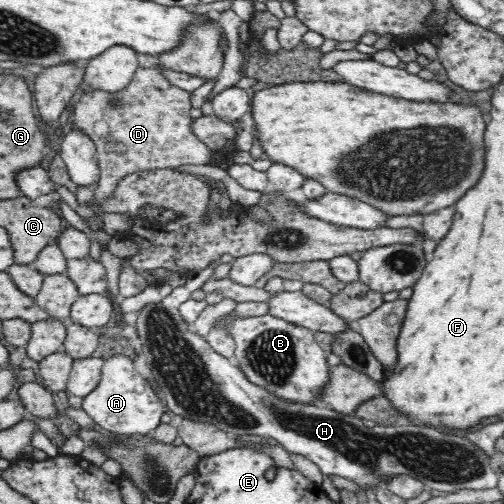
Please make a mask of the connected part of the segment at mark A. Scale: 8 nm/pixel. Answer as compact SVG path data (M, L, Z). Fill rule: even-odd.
M116 353L104 361L98 386L83 397L84 409L94 422L109 434L133 434L148 436L160 424L164 404L157 395L155 385L140 375L133 365L134 359Z

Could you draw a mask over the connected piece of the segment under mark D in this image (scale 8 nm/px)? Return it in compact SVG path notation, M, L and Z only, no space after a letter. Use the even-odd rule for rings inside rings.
M139 66L126 88L122 88L118 92L106 92L96 88L96 90L84 93L73 106L72 129L83 132L85 136L94 141L94 146L97 148L96 159L99 162L100 176L93 198L86 207L93 211L93 218L97 222L99 231L105 232L103 216L106 212L101 209L103 207L101 204L114 194L118 183L125 176L138 171L210 162L210 149L191 132L193 119L190 117L190 110L192 110L190 93L171 84L163 74L162 66L156 68Z

